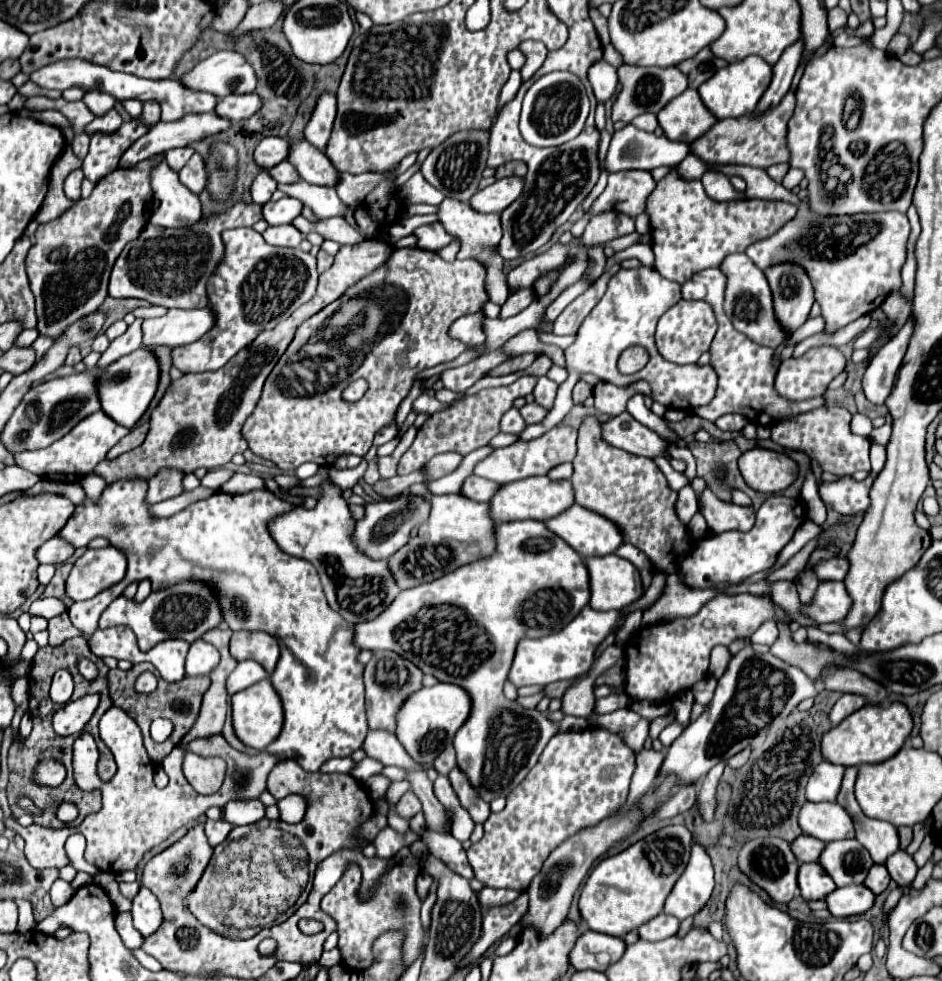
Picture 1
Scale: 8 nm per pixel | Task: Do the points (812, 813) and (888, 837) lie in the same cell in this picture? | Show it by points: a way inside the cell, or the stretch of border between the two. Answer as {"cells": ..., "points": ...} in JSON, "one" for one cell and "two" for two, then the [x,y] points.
{"cells":"two","points":[[837,801],[840,805],[843,805],[843,808],[853,818],[855,838]]}

